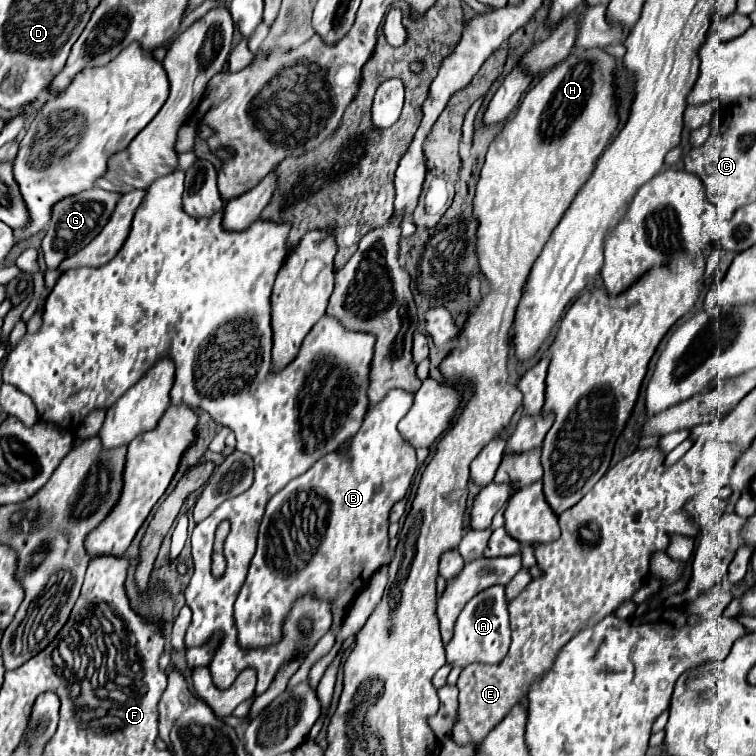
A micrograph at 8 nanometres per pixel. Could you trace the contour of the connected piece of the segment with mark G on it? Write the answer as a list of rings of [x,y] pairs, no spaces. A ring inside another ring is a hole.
[[[90,189],[72,197],[66,197],[64,201],[58,201],[52,209],[52,219],[48,225],[48,231],[42,239],[42,251],[44,251],[44,261],[48,271],[56,269],[62,259],[68,255],[74,255],[80,251],[84,245],[88,245],[100,229],[106,225],[108,217],[112,215],[112,209],[116,209],[116,201],[120,199],[118,193],[102,191],[102,189]]]

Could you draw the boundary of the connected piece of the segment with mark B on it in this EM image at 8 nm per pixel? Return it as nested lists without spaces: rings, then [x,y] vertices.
[[[390,391],[366,413],[348,453],[328,453],[268,501],[258,529],[256,555],[234,605],[242,649],[276,645],[284,617],[304,595],[332,605],[330,631],[338,633],[354,597],[376,569],[389,565],[394,550],[388,549],[388,513],[406,495],[416,471],[416,453],[396,429],[412,401],[412,393]]]

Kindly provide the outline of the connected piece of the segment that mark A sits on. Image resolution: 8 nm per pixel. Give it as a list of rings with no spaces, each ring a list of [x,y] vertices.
[[[494,585],[484,589],[484,593],[478,593],[464,605],[456,627],[454,637],[446,645],[446,661],[450,665],[466,667],[470,663],[498,663],[506,653],[510,645],[510,629],[508,629],[508,609],[506,609],[506,597],[504,597],[504,585]]]

